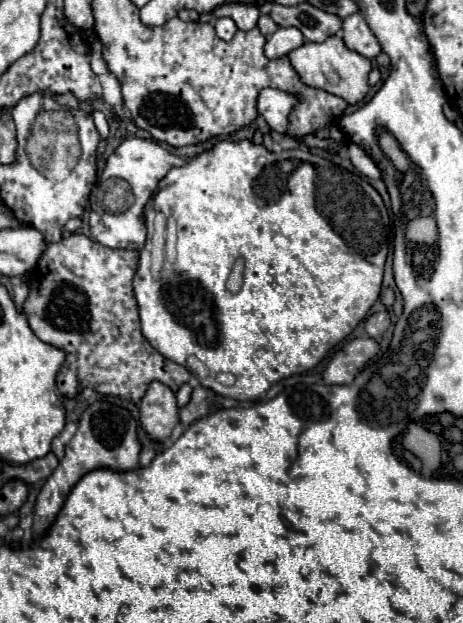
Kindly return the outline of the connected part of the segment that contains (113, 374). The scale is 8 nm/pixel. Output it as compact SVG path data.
M78 232L64 234L60 242L48 244L48 250L40 258L38 270L34 272L36 280L28 280L30 296L24 302L24 312L28 314L30 328L36 332L40 340L52 346L60 346L66 352L64 366L56 378L58 390L64 396L74 396L84 388L92 388L100 394L122 396L132 402L140 402L152 380L168 384L174 392L178 390L180 384L188 382L190 378L188 368L156 352L140 332L140 320L132 292L132 276L136 272L136 264L138 264L138 252L106 248Z

